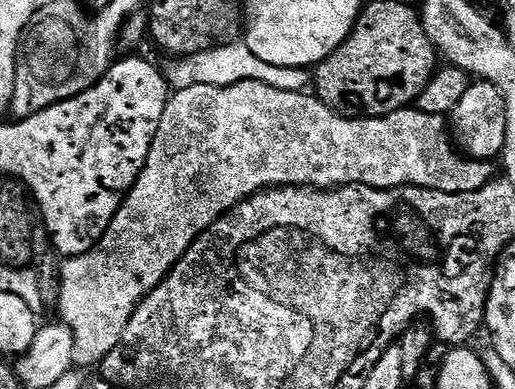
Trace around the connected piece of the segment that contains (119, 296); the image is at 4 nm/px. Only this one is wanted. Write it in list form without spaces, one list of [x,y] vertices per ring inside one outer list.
[[[240,81],[227,87],[217,87],[216,85],[192,85],[183,91],[174,91],[166,100],[164,117],[160,117],[160,129],[152,141],[152,149],[148,153],[146,168],[139,173],[138,179],[134,182],[130,192],[123,199],[120,209],[114,214],[114,219],[108,225],[104,237],[88,253],[75,255],[67,258],[61,264],[60,293],[56,302],[58,309],[57,318],[60,323],[67,327],[74,338],[74,361],[80,368],[97,368],[112,349],[121,343],[124,337],[124,329],[128,329],[128,321],[132,313],[142,303],[152,289],[156,289],[166,279],[166,274],[182,260],[184,253],[198,240],[198,236],[215,223],[222,215],[227,215],[238,203],[243,203],[246,199],[251,199],[253,195],[267,189],[276,187],[313,187],[315,189],[333,189],[335,187],[377,187],[385,189],[388,187],[423,187],[429,191],[443,191],[453,195],[463,195],[479,191],[485,183],[491,182],[495,178],[495,164],[490,161],[471,159],[463,157],[456,150],[452,142],[451,132],[448,130],[448,123],[443,116],[429,115],[417,109],[407,109],[397,111],[391,115],[383,115],[380,119],[346,119],[343,115],[333,111],[328,105],[324,105],[317,94],[306,91],[284,91],[276,89],[270,85],[264,85],[254,81]]]

